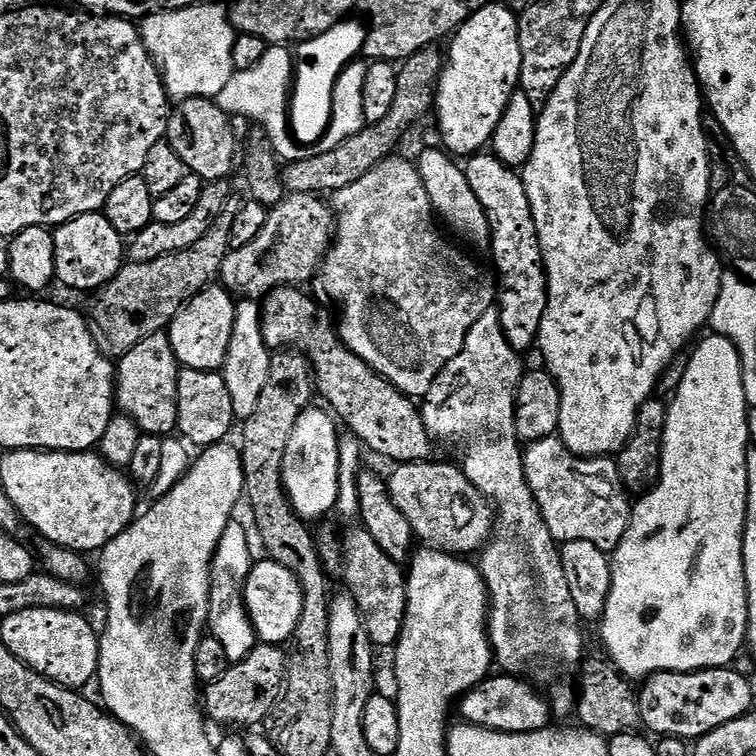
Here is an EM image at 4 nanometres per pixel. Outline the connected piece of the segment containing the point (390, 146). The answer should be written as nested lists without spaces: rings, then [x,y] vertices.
[[[430,45],[403,61],[396,75],[393,105],[386,118],[372,125],[365,125],[356,135],[344,139],[335,148],[323,151],[308,159],[289,161],[282,169],[285,191],[294,193],[331,194],[350,186],[368,173],[373,166],[387,159],[397,148],[400,138],[427,111],[431,111],[435,101],[435,85],[443,72],[444,56],[439,47]]]

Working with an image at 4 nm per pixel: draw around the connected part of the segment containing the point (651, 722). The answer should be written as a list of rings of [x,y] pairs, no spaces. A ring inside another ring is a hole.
[[[735,667],[703,668],[697,672],[655,672],[647,677],[644,684],[638,688],[640,701],[640,723],[646,729],[657,732],[657,737],[679,737],[685,742],[695,742],[701,736],[710,734],[726,722],[734,722],[738,718],[748,715],[753,711],[752,684],[740,672],[735,672]]]

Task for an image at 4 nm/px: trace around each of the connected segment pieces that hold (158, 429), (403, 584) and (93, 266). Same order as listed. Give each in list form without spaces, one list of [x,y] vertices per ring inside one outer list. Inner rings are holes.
[[[167,331],[150,334],[150,338],[142,338],[138,346],[130,349],[125,356],[119,357],[114,368],[114,404],[123,415],[128,416],[140,427],[141,433],[149,436],[167,437],[177,431],[178,418],[178,378],[182,366],[177,362],[172,343]]]
[[[352,526],[344,536],[344,549],[340,552],[340,572],[344,575],[343,587],[354,598],[364,623],[366,634],[377,649],[391,649],[400,639],[404,625],[408,581],[406,572],[399,564],[382,552],[363,526]]]
[[[91,212],[75,216],[67,220],[52,232],[54,238],[54,258],[56,259],[56,280],[64,283],[68,288],[77,288],[80,292],[95,293],[116,277],[118,270],[126,263],[126,240],[121,232],[114,230],[110,222],[100,212]]]

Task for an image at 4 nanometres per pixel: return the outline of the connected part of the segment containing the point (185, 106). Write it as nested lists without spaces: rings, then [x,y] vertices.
[[[211,97],[179,101],[171,111],[166,139],[168,144],[182,159],[185,169],[205,183],[217,183],[229,179],[228,176],[237,163],[238,138],[230,132],[230,118],[219,108]]]

